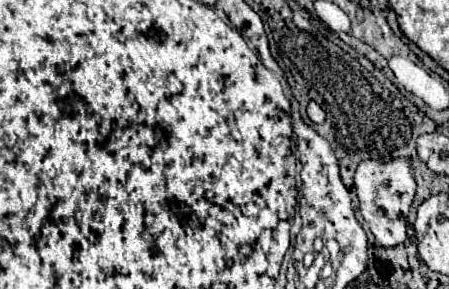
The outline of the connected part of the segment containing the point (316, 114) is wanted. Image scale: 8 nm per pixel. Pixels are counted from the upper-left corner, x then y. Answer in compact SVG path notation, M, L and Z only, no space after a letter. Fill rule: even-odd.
M310 101L310 103L308 103L306 113L308 113L308 117L310 117L310 121L312 121L312 123L322 123L322 119L326 117L324 109L322 109L316 101Z

